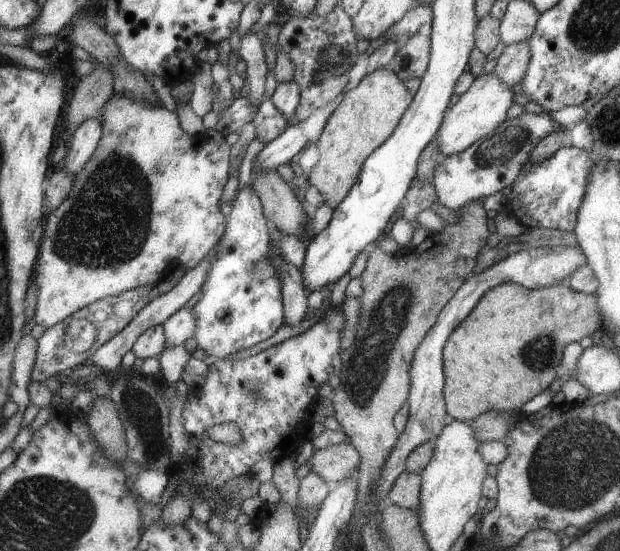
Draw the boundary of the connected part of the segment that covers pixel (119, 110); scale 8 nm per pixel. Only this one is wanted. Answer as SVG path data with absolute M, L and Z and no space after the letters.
M119 93L113 94L104 107L101 120L104 124L104 132L93 157L78 173L69 197L45 219L45 234L42 239L34 280L39 291L35 323L45 325L47 328L65 321L75 312L90 306L93 302L112 295L119 295L142 285L155 286L157 282L162 280L162 275L175 264L183 266L186 271L193 269L216 246L226 229L226 218L221 215L218 208L219 197L230 172L229 150L231 146L227 144L225 137L219 141L213 141L204 133L194 136L187 135L182 132L177 116L168 112L163 106L145 107L140 101L131 101Z

